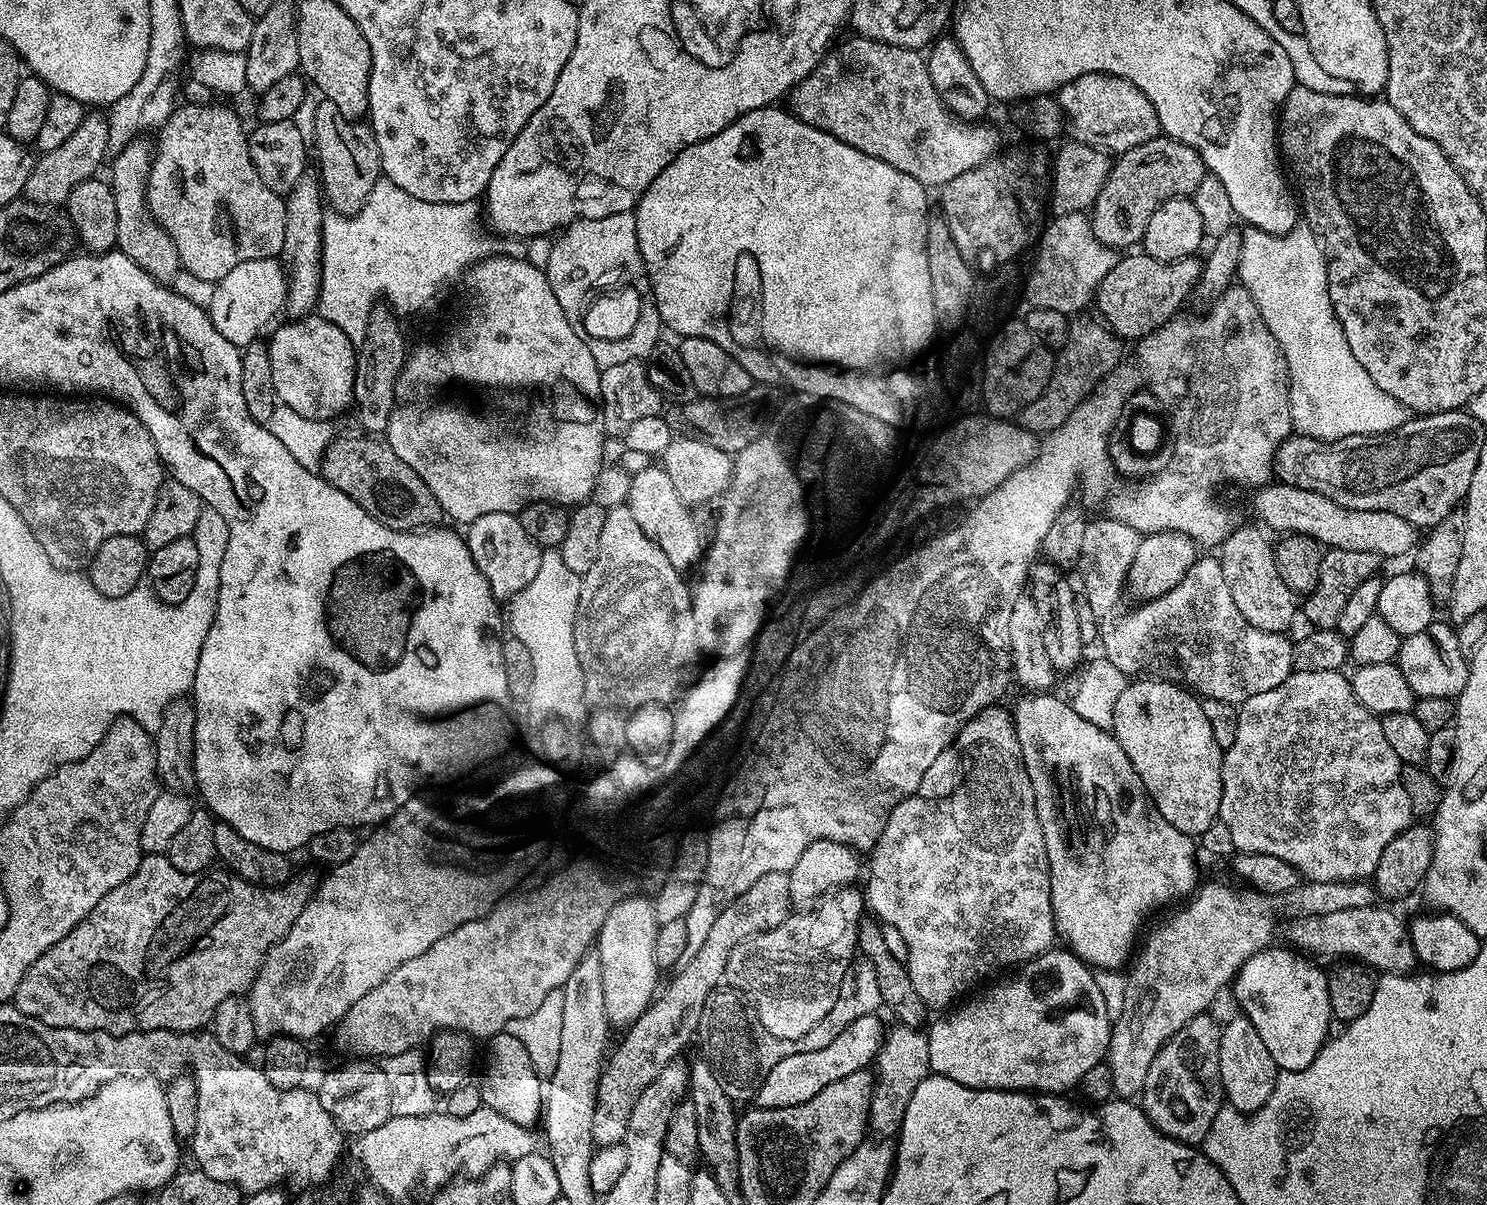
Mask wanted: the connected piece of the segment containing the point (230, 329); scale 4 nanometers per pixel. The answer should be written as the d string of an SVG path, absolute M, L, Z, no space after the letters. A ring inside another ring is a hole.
M276 258L242 262L242 266L234 266L226 278L215 281L214 302L210 302L206 311L222 338L237 346L247 346L259 337L256 335L264 327L267 329L273 323L271 320L280 311L285 311L288 303L288 274L285 265L280 265L280 262Z

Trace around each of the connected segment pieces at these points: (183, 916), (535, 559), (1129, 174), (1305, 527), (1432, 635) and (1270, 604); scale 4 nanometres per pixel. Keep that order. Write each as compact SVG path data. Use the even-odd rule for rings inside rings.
M148 854L143 857L141 866L122 882L122 886L114 886L102 902L62 942L50 946L42 958L38 958L26 970L22 982L18 982L18 990L14 997L16 1009L38 1022L42 1022L51 1028L73 1028L79 1032L109 1032L111 1036L124 1036L128 1032L149 1032L155 1028L165 1028L171 1032L195 1032L203 1029L205 1026L213 1023L213 1016L222 1005L231 996L243 997L251 989L252 984L256 981L256 976L260 973L260 968L264 960L271 952L273 946L284 937L294 926L298 914L302 914L304 905L310 898L310 888L300 884L297 888L291 886L269 887L267 890L261 890L253 886L247 880L236 878L228 870L209 870L206 872L183 872L178 870L168 861L167 855Z
M517 513L484 514L473 524L467 525L466 543L474 566L478 568L482 578L486 578L497 601L514 601L518 593L526 590L530 582L534 582L534 574L538 574L542 549L532 541L530 534L526 534Z
M1157 138L1142 146L1134 146L1134 150L1119 153L1090 209L1092 233L1100 243L1113 250L1139 245L1144 238L1146 222L1150 222L1150 214L1154 214L1162 202L1175 196L1191 197L1205 174L1200 155L1177 140Z
M1269 483L1255 489L1252 496L1252 512L1260 520L1265 520L1276 534L1298 532L1314 538L1321 546L1342 550L1362 550L1375 556L1404 556L1418 544L1418 530L1410 522L1389 512L1362 512L1338 506L1333 500L1311 492L1295 488L1292 484Z
M1433 622L1426 632L1401 639L1395 663L1402 678L1406 678L1413 697L1456 698L1466 686L1469 659L1459 649L1459 638L1453 627L1443 623Z
M1236 526L1224 539L1224 543L1219 545L1218 559L1222 575L1226 578L1226 586L1230 586L1234 606L1238 606L1242 618L1246 618L1250 626L1258 626L1258 630L1287 633L1292 619L1298 616L1298 600L1290 586L1282 582L1282 574L1278 574L1273 541L1268 541L1256 528Z

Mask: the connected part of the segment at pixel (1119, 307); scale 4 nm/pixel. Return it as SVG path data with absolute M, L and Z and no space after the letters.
M1143 254L1137 256L1137 260L1128 264L1128 280L1104 280L1096 289L1094 297L1094 308L1096 304L1101 318L1113 328L1111 331L1121 341L1139 342L1163 328L1177 315L1175 312L1183 306L1184 299L1193 295L1200 280L1202 264L1199 259L1174 260L1171 264L1163 264L1161 260Z

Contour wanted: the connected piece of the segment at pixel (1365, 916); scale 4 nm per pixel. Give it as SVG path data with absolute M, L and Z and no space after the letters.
M1380 907L1347 908L1323 914L1301 915L1289 926L1287 943L1295 946L1301 953L1311 954L1313 957L1347 958L1352 962L1366 964L1380 974L1411 973L1418 961L1416 951L1408 940L1406 926L1390 909Z

